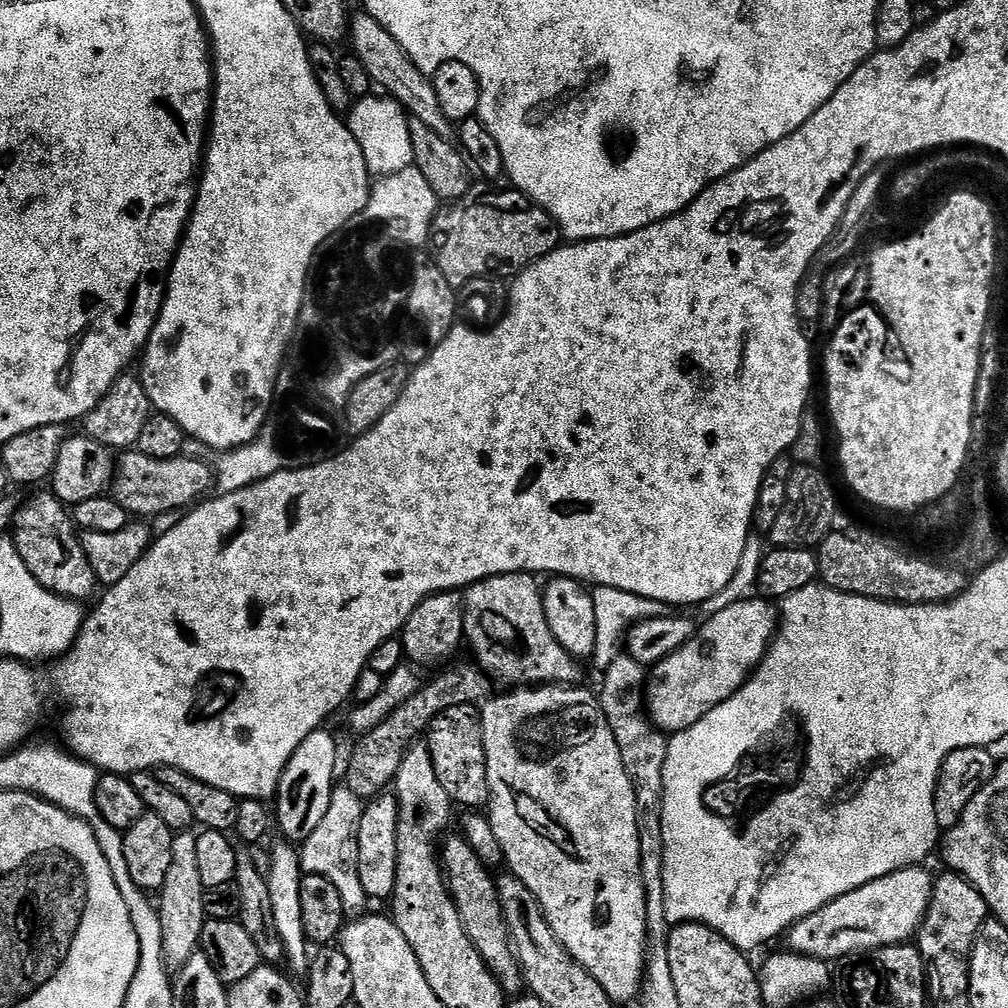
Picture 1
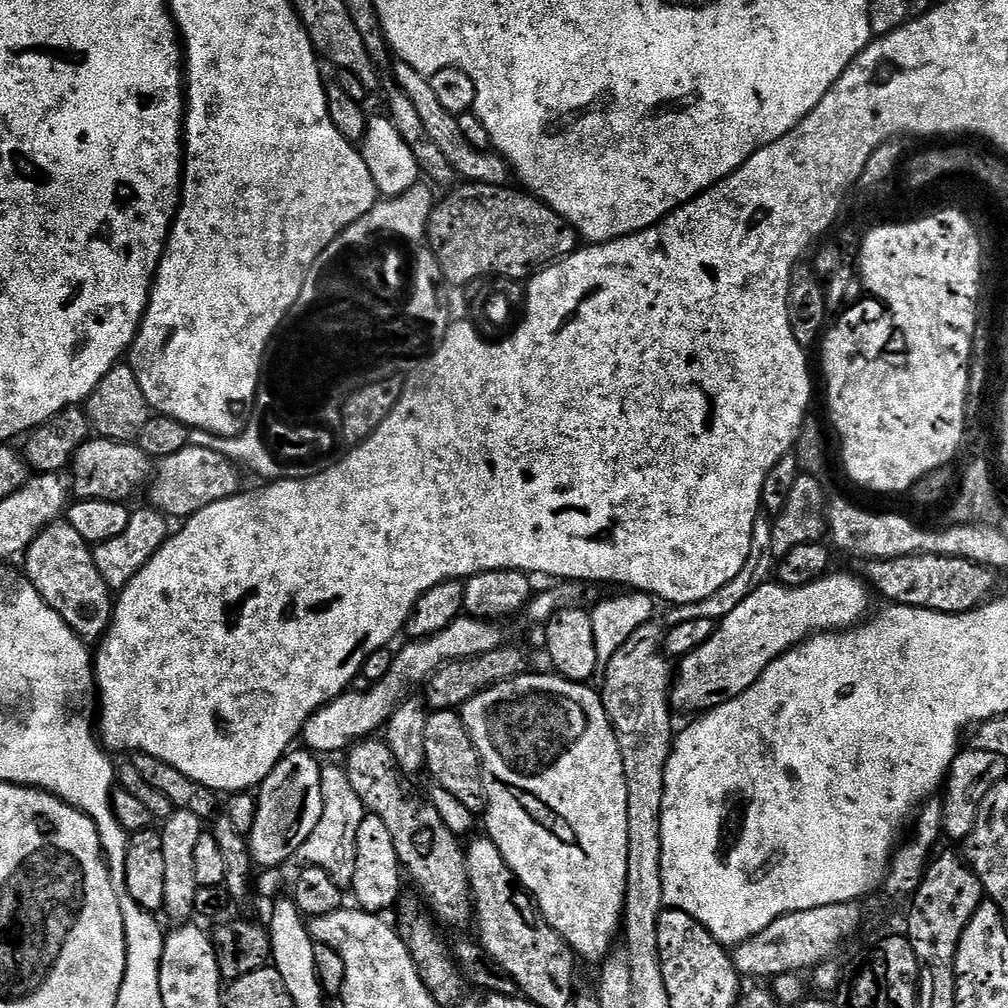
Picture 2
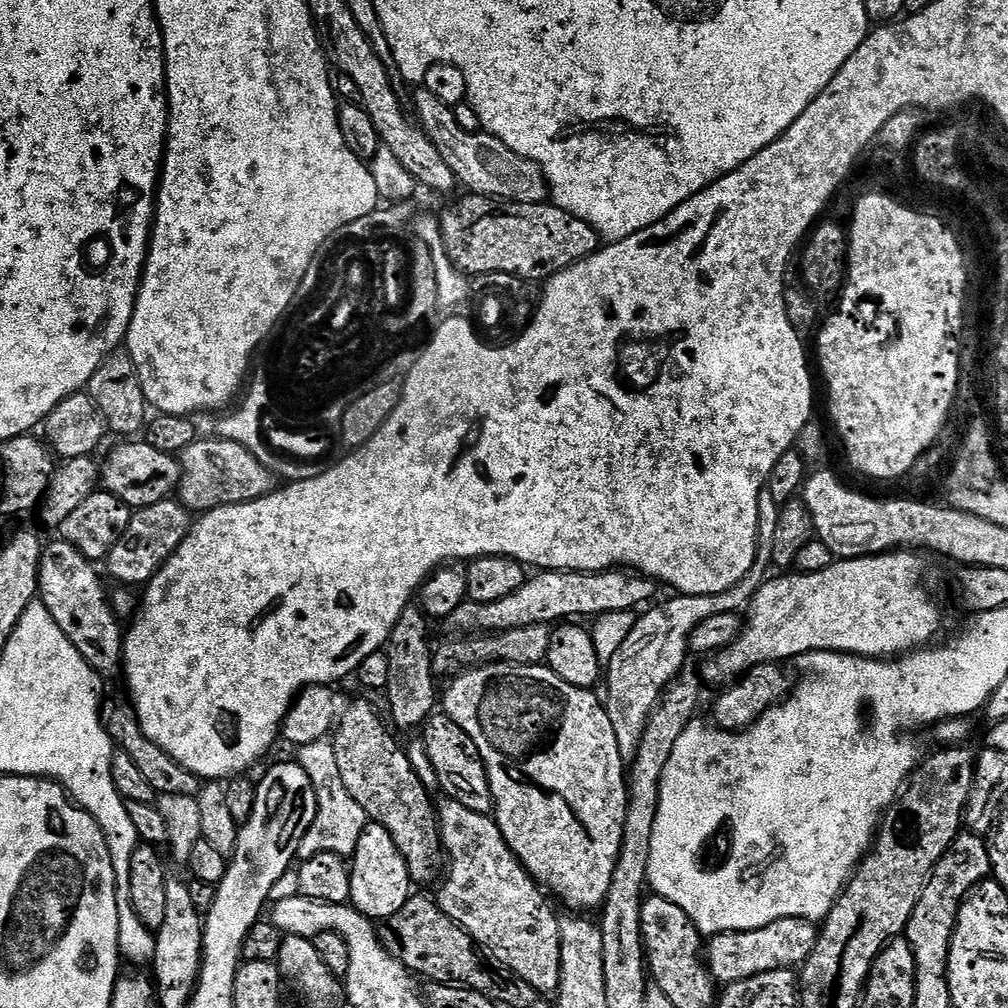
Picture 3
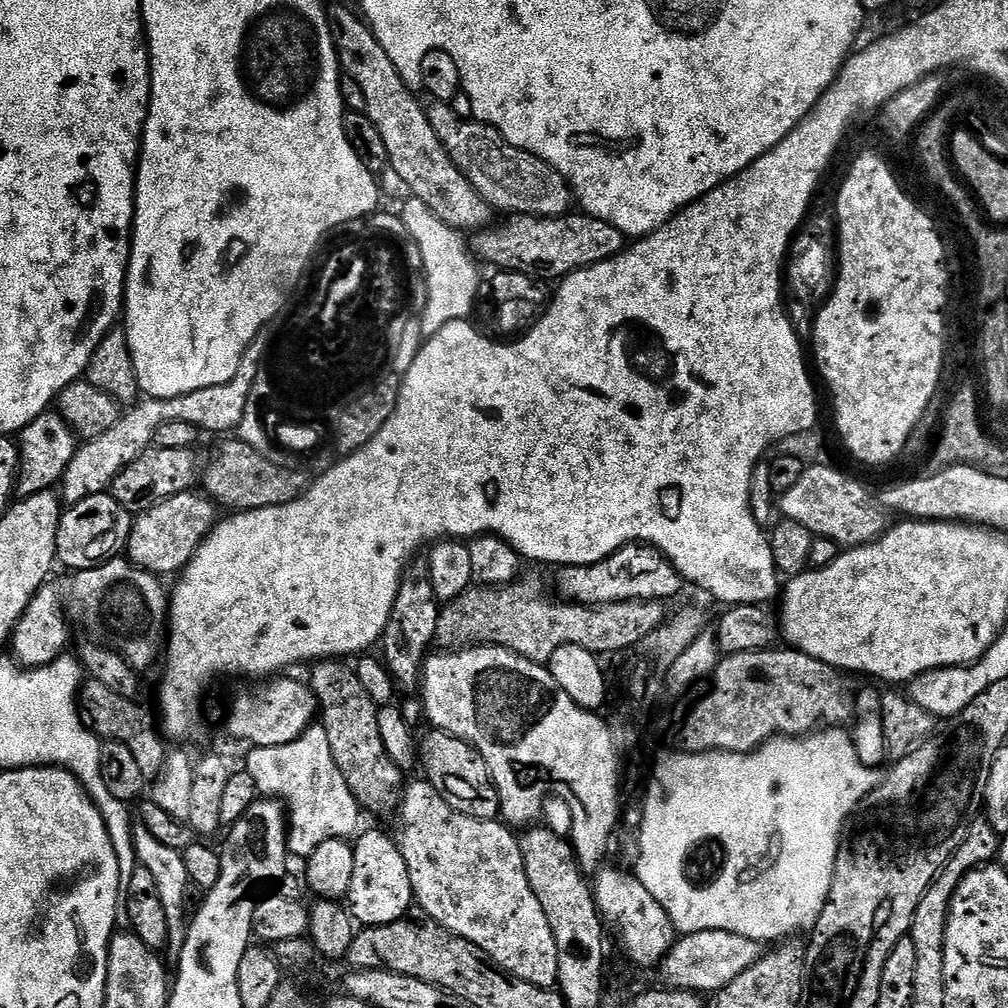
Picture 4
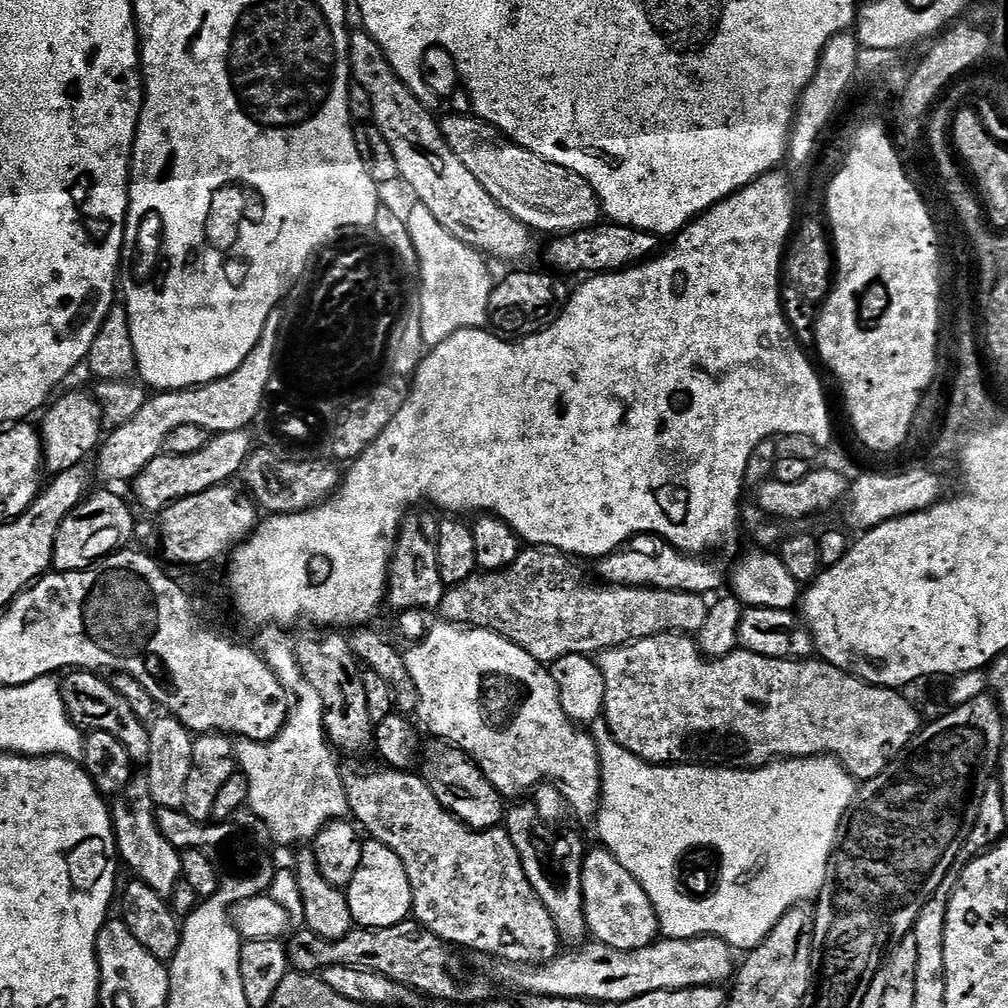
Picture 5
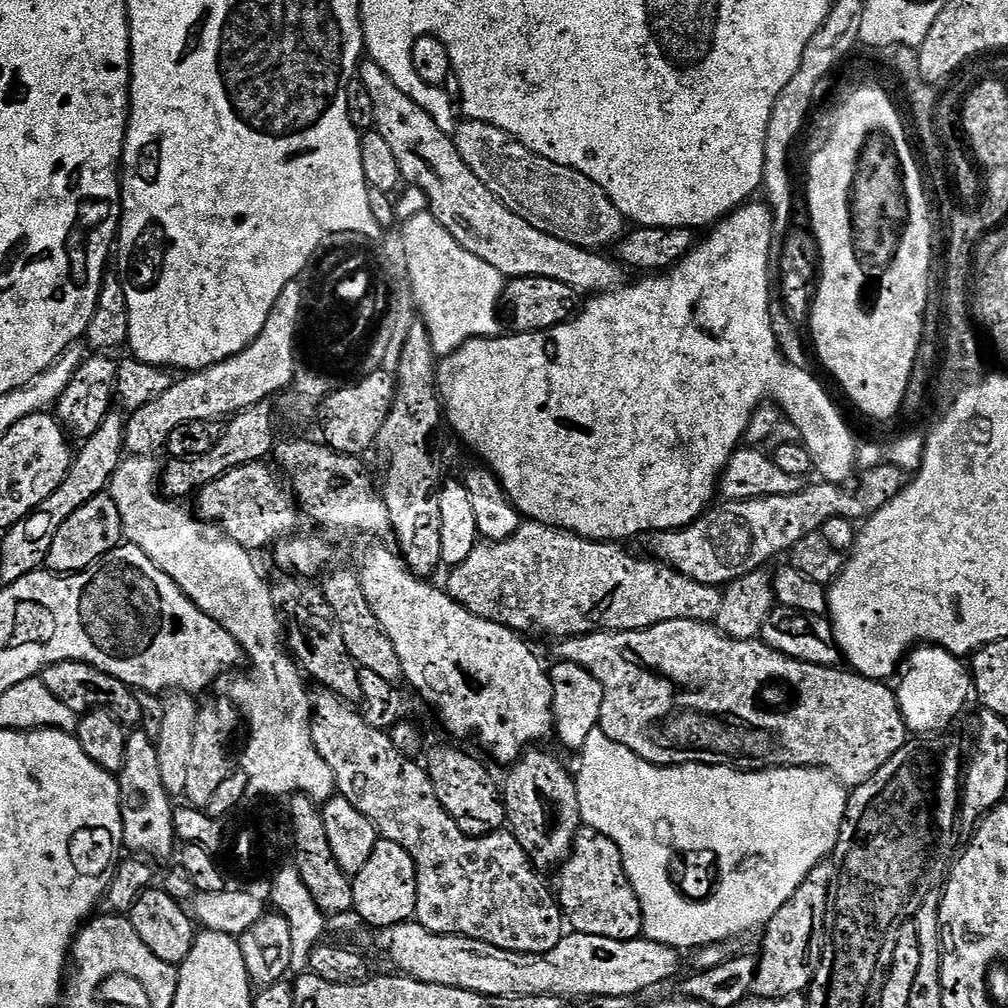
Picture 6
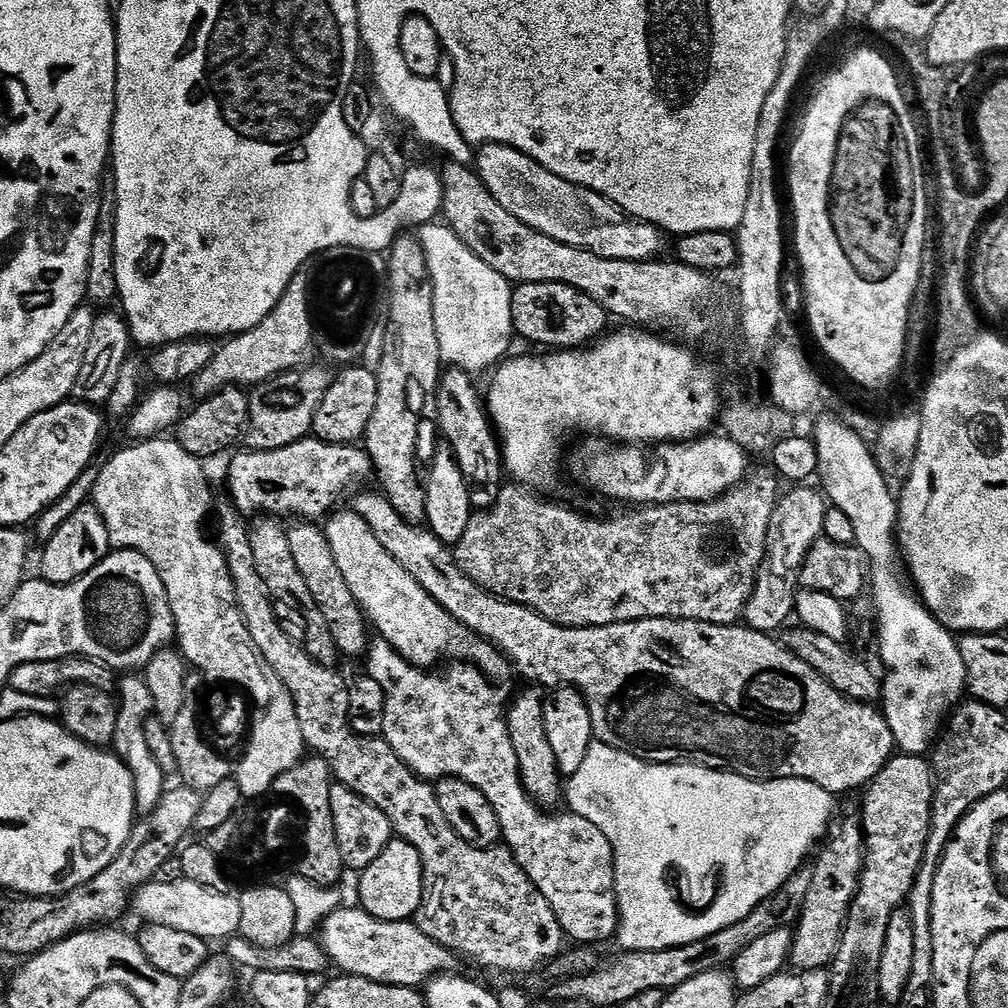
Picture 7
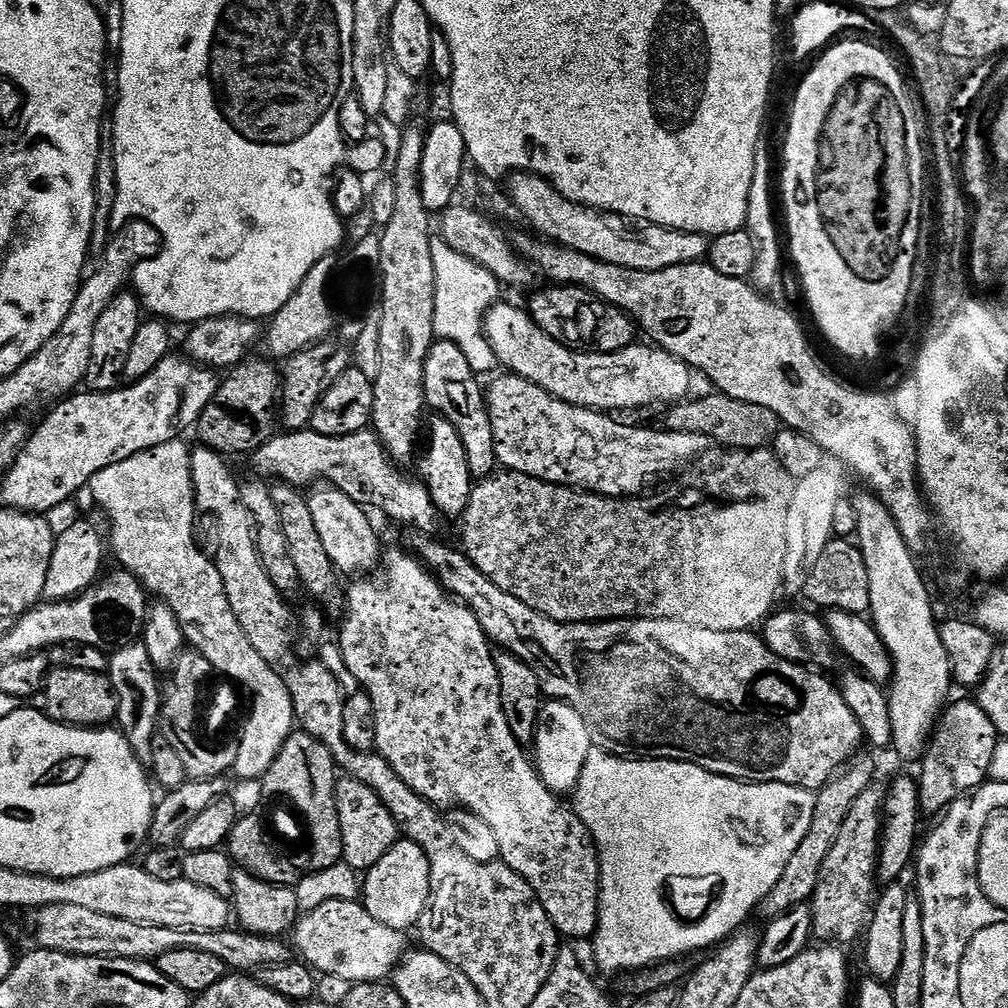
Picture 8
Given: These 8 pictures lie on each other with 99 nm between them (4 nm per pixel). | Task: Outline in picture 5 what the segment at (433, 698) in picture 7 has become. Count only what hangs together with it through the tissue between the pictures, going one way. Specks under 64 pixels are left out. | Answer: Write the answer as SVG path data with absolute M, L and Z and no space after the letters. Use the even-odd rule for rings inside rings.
M603 846L589 851L582 866L582 894L589 933L614 950L638 950L656 943L661 935L654 906L642 886Z

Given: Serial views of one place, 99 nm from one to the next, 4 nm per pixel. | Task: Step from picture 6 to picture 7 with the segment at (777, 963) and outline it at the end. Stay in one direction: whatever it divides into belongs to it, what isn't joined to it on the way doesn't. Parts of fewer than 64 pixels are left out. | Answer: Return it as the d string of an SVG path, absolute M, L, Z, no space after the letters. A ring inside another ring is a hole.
M846 821L841 826L840 833L834 836L819 849L820 857L818 852L816 864L811 865L810 892L806 894L806 900L794 924L790 964L793 969L802 972L827 969L836 959L840 936L848 920L848 910L860 887L860 867L864 864L864 830L861 821Z

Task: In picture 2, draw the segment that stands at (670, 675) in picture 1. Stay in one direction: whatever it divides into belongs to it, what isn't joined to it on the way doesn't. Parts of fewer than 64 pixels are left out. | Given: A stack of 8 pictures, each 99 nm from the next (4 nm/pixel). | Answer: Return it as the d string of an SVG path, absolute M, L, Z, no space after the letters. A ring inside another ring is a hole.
M834 572L797 588L779 582L765 582L754 589L742 602L738 602L738 606L734 606L730 614L726 614L718 621L709 640L702 642L698 650L679 657L678 671L674 676L670 697L673 709L680 711L681 708L684 712L696 712L692 714L709 712L711 708L722 706L738 698L738 694L750 690L750 686L758 682L758 678L764 673L766 666L770 666L770 662L774 662L779 656L786 654L803 640L807 640L809 636L817 632L835 632L854 628L861 623L869 615L870 589L867 583L859 575L856 577L848 572Z

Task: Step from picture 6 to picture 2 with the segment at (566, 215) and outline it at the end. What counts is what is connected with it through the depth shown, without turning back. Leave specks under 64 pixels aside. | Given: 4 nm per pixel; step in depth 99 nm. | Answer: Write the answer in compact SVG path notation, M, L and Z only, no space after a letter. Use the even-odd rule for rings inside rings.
M400 62L395 66L397 68L394 69L394 75L398 86L402 86L406 98L410 98L410 102L414 102L419 116L422 117L422 126L426 126L426 134L430 134L430 139L438 145L438 150L442 150L442 154L446 154L446 162L450 162L453 173L457 177L464 176L460 178L474 184L507 185L510 180L507 160L495 150L480 151L466 140L459 129L457 117L442 110L442 105L439 104L438 97L434 95L434 90L430 90L428 76L410 62Z

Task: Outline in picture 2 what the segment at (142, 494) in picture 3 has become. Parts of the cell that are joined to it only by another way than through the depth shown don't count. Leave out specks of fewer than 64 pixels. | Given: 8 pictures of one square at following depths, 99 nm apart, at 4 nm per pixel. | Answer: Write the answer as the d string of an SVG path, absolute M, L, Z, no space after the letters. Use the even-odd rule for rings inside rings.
M89 438L73 454L70 463L71 470L70 492L76 500L128 502L140 487L141 491L149 483L154 471L154 461L135 442Z

